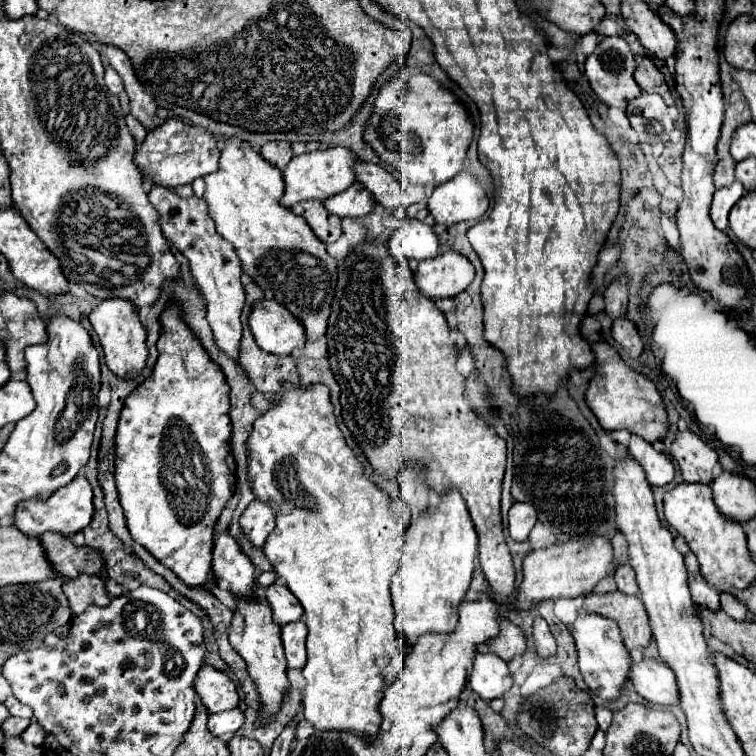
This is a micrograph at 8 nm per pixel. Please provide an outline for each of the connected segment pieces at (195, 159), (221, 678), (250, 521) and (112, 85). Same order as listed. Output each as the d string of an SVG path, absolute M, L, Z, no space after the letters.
M168 118L164 124L150 130L144 142L140 142L134 152L134 164L138 166L142 176L152 184L162 184L168 190L176 190L182 184L192 184L194 178L216 172L218 158L220 150L216 138L208 130L186 126L178 118Z
M204 664L196 676L196 694L210 714L218 714L224 710L232 710L238 706L236 684L220 670Z
M254 500L240 516L240 528L256 548L262 548L266 544L268 534L274 530L272 508L260 500Z
M106 68L106 76L104 76L104 80L106 80L106 86L108 86L108 90L114 94L114 96L118 96L124 88L122 88L122 80L120 80L120 76L112 70L112 68Z

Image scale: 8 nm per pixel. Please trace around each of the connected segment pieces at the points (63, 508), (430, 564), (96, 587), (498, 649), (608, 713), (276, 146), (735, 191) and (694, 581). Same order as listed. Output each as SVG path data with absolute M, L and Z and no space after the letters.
M80 474L76 476L76 480L72 480L72 484L66 484L64 488L60 488L60 492L54 492L52 496L48 496L48 500L32 500L32 510L20 502L12 518L14 518L14 526L26 536L42 536L46 530L72 536L78 530L84 530L88 526L92 512L94 512L92 488L88 480Z
M456 492L438 498L404 532L404 558L392 582L392 604L394 628L404 634L409 650L412 640L426 632L454 632L458 624L458 608L464 602L476 568L476 552L478 534L462 496Z
M84 574L84 576L78 576L74 580L66 580L62 590L70 602L70 610L74 616L84 612L92 604L104 608L110 602L110 596L104 588L104 580L98 576Z
M502 618L500 620L500 632L498 632L498 636L478 644L476 650L478 652L492 652L492 654L500 656L502 660L510 662L514 656L524 654L524 650L526 650L526 638L524 638L522 630L514 622L510 622L508 618Z
M598 706L596 708L596 720L598 720L598 728L606 732L610 728L610 722L612 722L612 710L606 706Z
M266 142L262 148L260 148L260 154L274 166L278 166L280 170L286 168L286 164L292 160L292 146L290 142Z
M734 180L730 186L724 186L720 190L714 192L712 198L712 206L710 206L710 216L712 222L718 230L726 230L728 228L728 214L732 210L732 206L744 196L744 186Z
M688 552L686 556L686 570L688 570L688 584L690 584L690 592L692 592L692 600L700 606L700 608L708 608L708 610L718 610L720 608L720 594L716 592L716 588L712 588L704 576L700 574L700 566L698 560L692 552Z

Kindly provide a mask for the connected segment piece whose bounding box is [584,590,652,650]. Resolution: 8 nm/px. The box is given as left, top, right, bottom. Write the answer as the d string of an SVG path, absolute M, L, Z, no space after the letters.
M618 590L608 594L594 592L586 598L584 610L612 618L620 626L622 640L628 650L646 648L650 644L652 626L646 608L638 596L626 596Z

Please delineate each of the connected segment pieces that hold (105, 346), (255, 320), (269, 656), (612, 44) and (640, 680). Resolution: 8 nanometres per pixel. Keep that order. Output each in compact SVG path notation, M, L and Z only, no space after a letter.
M110 298L110 300L102 300L98 304L98 308L90 314L90 324L94 328L94 332L98 334L100 346L104 350L106 356L106 366L120 378L132 378L138 376L144 366L146 366L146 332L138 320L138 312L132 308L132 304L128 300L120 300L120 298Z
M276 300L256 302L248 324L250 330L254 330L256 344L260 344L264 352L288 356L306 344L306 332L304 326L300 326L300 320L296 320Z
M238 600L238 606L234 610L234 618L230 624L230 644L244 658L248 666L248 674L258 688L260 708L258 708L256 726L272 722L272 718L280 710L284 694L288 692L288 678L286 678L286 656L284 656L284 648L280 640L280 626L274 624L268 602Z
M610 36L610 38L602 38L596 46L596 50L586 58L584 62L584 74L590 80L590 86L594 90L594 94L608 106L618 106L618 108L626 108L626 102L636 98L640 94L638 84L634 82L634 54L628 48L628 42L620 36Z
M644 656L640 662L630 662L630 682L636 692L650 704L670 706L678 702L678 686L674 672L664 664Z

